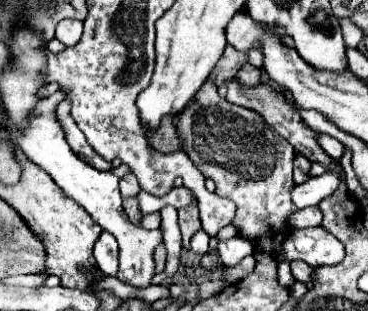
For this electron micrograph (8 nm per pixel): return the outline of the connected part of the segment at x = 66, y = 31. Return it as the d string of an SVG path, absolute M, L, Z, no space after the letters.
M65 19L65 21L59 21L57 25L57 31L55 31L55 37L63 43L63 45L75 45L79 39L81 39L81 31L83 31L83 23L81 21L71 21L71 19Z

